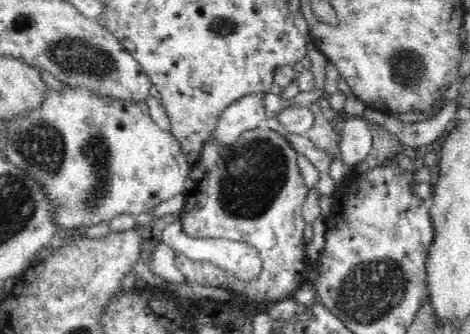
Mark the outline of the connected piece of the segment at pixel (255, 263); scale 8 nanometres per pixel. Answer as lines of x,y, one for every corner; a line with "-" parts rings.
181,219
167,224
162,223
160,240
174,249
176,254
184,256
189,262
209,262
215,267
232,273
239,281
249,283
257,279
261,273
262,261
260,253
247,242
230,240
228,238
192,238
181,227

